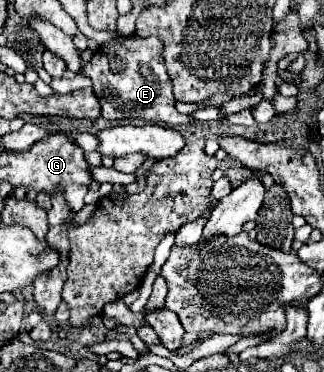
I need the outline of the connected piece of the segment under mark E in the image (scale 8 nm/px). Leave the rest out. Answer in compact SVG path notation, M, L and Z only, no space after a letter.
M116 37L104 43L84 67L84 73L92 79L94 93L100 101L102 117L110 121L120 119L144 119L152 123L162 123L166 127L176 127L190 123L190 115L176 111L170 77L162 61L162 41L158 37Z

